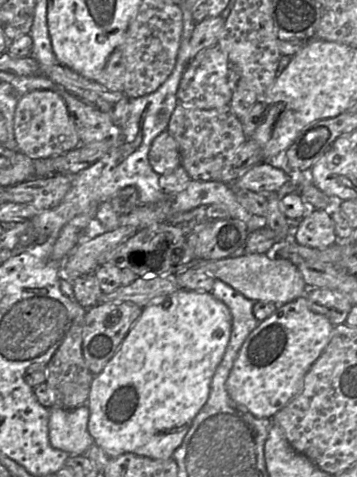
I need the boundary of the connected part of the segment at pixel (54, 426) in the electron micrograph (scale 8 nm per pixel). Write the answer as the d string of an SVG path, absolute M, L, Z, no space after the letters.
M88 404L68 410L53 406L49 415L49 441L53 448L69 455L83 455L95 444L88 431L90 411Z

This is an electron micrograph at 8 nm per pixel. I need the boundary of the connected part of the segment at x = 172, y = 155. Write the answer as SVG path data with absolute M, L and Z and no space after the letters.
M168 131L162 132L153 140L148 160L159 176L170 174L181 166L178 143Z

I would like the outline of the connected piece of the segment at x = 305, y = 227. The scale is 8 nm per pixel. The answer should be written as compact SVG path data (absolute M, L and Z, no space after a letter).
M309 210L297 222L294 228L294 239L302 246L322 249L337 242L335 225L331 217L331 210Z

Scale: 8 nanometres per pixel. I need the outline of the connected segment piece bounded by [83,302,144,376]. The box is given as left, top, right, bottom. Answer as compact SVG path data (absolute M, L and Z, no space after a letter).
M102 303L87 310L83 332L83 356L92 374L98 375L115 355L144 308L131 303Z

